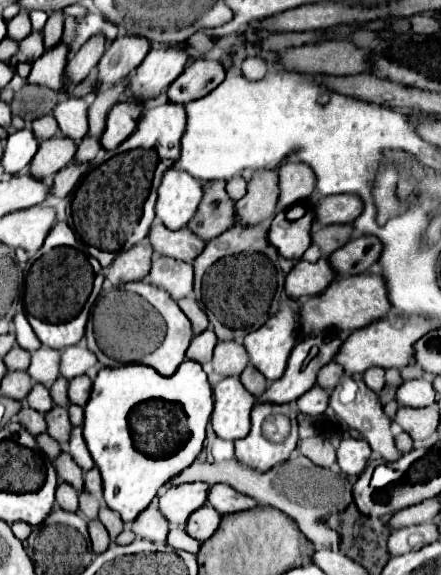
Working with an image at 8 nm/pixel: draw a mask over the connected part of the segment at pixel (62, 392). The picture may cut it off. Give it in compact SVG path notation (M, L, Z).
M59 377L53 387L51 387L51 397L55 401L55 405L59 407L69 407L69 399L67 399L67 379Z

